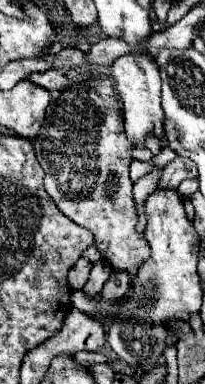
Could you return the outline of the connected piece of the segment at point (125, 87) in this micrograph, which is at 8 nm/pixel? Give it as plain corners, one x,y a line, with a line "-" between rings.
132,52
128,56
120,56
112,62
112,80
116,84
118,96
122,100
122,112
124,112
124,128
128,138
136,146
144,144
144,136
148,132
156,132
160,140
164,140
164,112
160,108
160,74
156,68
156,62
152,56
142,52

